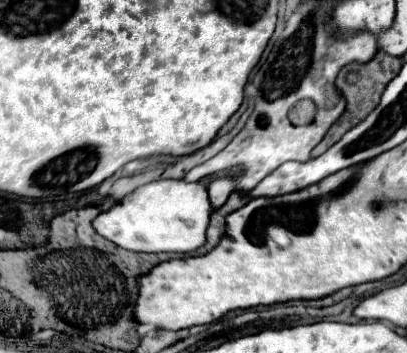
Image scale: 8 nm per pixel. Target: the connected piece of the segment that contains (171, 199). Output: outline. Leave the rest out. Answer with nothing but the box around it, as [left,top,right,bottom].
[93,179,211,253]

